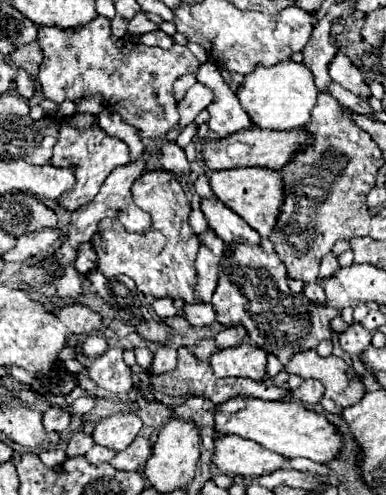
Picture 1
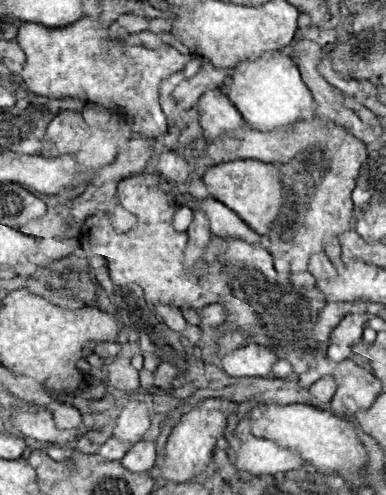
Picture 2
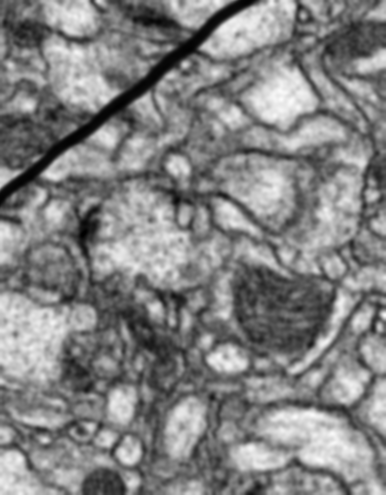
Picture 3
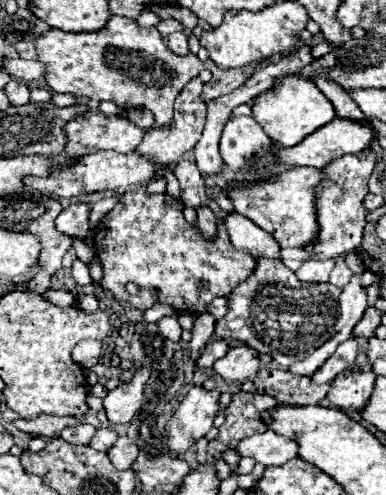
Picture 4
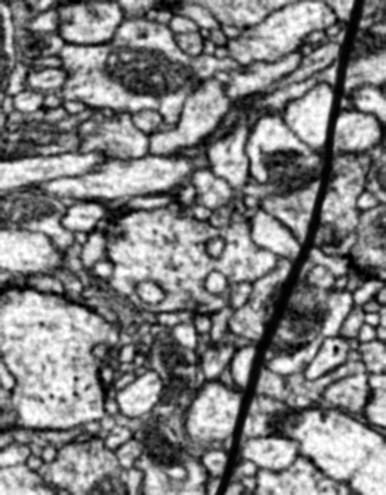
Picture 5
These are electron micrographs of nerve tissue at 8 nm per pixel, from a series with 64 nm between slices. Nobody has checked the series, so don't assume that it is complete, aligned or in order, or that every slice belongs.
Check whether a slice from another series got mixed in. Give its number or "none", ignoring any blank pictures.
none

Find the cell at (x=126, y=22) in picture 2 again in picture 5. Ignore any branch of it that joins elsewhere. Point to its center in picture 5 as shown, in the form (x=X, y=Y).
(x=180, y=24)

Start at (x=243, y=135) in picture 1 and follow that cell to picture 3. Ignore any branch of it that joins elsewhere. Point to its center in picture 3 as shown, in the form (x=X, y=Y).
(x=320, y=129)

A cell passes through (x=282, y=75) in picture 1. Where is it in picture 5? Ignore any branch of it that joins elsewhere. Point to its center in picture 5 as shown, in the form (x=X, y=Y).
(x=321, y=115)

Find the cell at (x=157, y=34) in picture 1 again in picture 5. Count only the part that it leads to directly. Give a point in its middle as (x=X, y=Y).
(x=192, y=44)

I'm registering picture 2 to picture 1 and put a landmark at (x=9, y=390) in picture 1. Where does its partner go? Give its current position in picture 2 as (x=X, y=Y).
(x=22, y=389)

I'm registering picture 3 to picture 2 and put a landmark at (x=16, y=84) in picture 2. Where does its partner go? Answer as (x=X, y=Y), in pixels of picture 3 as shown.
(x=38, y=93)

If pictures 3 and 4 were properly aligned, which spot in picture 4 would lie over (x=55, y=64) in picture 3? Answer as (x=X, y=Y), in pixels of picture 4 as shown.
(x=43, y=57)

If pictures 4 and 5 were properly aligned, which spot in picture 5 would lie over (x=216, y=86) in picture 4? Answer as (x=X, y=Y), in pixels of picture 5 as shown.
(x=234, y=86)

